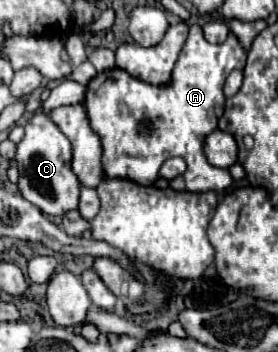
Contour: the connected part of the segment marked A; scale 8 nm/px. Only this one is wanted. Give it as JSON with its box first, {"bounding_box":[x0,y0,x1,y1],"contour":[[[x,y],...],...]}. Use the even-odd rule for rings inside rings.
{"bounding_box":[83,24,247,192],"contour":[[[193,24],[173,68],[171,82],[153,86],[119,68],[97,74],[87,84],[83,106],[91,130],[101,140],[101,164],[105,174],[109,178],[127,178],[141,186],[151,186],[159,176],[161,164],[171,156],[181,156],[187,162],[187,170],[181,176],[183,188],[179,188],[177,178],[173,182],[175,190],[223,192],[229,188],[233,182],[229,170],[215,168],[207,162],[203,142],[217,128],[217,120],[225,108],[225,78],[231,70],[243,68],[245,58],[247,54],[233,34],[229,34],[223,44],[209,44],[203,38],[201,26]]]}

